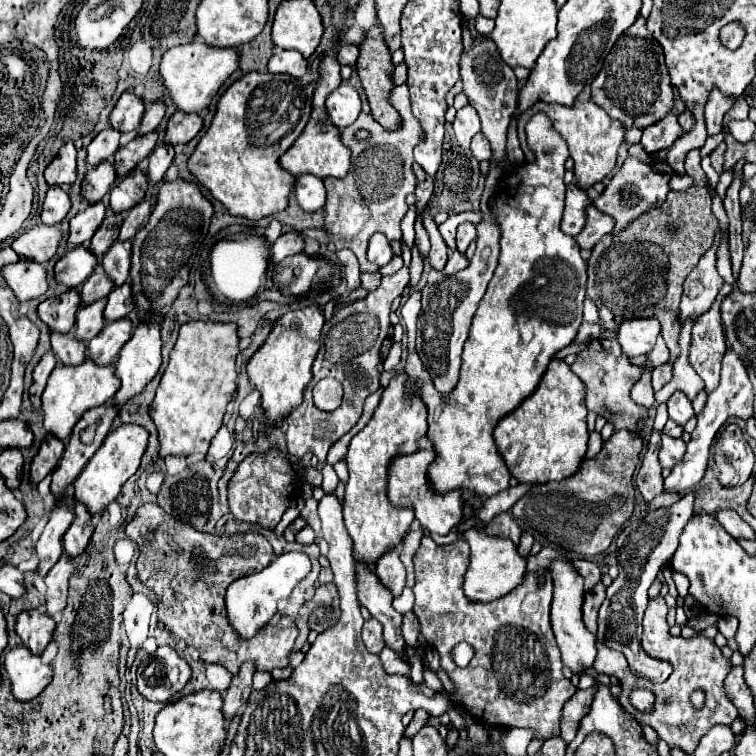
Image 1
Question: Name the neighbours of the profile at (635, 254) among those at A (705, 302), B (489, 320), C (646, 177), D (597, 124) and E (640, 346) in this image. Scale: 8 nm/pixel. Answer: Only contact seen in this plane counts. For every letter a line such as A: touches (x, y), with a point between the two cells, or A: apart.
A: touches (691, 271)
B: touches (586, 279)
C: touches (642, 214)
D: apart
E: touches (642, 318)

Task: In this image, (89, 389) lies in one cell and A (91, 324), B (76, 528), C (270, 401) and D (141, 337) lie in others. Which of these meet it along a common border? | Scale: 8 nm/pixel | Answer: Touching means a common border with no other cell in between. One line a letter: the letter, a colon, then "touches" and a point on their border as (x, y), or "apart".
A: apart
B: apart
C: apart
D: touches (116, 379)

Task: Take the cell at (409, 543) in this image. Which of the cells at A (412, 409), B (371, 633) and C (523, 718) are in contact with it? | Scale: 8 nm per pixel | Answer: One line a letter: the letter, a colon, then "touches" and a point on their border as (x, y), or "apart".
A: touches (402, 540)
B: apart
C: touches (413, 561)

